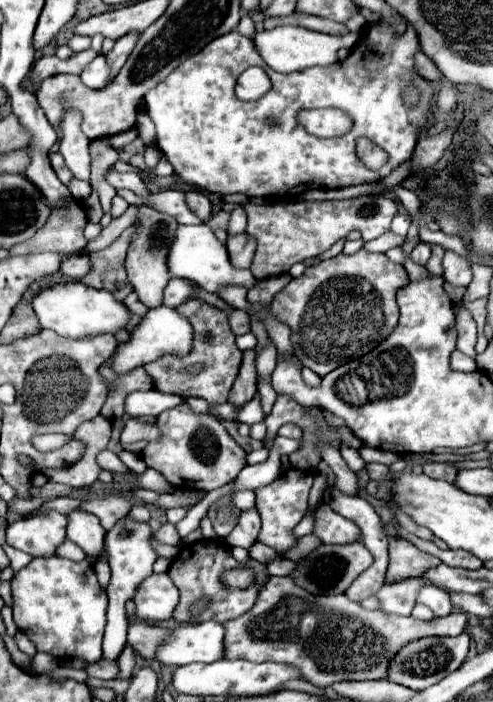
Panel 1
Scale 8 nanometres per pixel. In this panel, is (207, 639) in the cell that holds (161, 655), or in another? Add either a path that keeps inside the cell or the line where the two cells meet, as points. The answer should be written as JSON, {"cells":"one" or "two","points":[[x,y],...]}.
{"cells":"one","points":[[198,646]]}

